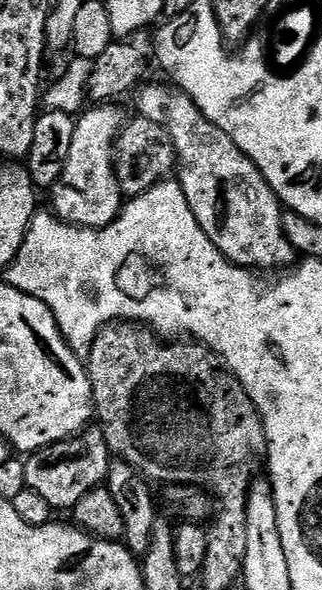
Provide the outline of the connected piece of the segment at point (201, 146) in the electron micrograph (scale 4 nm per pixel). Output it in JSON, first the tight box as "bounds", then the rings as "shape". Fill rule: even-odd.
{"bounds":[137,82,296,273],"shape":[[[165,82],[148,83],[137,92],[137,114],[148,121],[161,123],[172,137],[174,152],[178,155],[176,181],[212,245],[237,267],[261,269],[266,273],[273,267],[289,268],[295,262],[296,252],[288,237],[284,237],[284,207],[260,169],[235,145],[232,137],[224,133],[224,129],[212,125],[212,121],[200,113],[183,91]]]}

